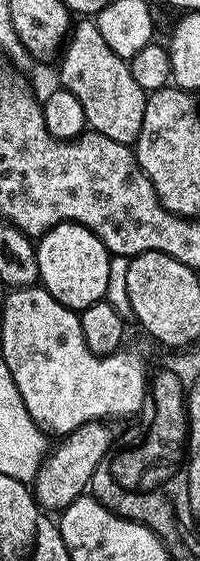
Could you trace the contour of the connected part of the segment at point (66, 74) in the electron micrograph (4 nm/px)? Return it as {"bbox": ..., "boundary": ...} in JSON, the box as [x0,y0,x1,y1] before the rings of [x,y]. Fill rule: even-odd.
{"bbox":[58,19,148,145],"boundary":[[[94,19],[80,20],[83,21],[72,27],[62,49],[58,83],[65,86],[77,102],[81,102],[90,131],[105,134],[105,138],[113,138],[113,142],[134,145],[141,134],[141,122],[145,122],[148,93],[137,86],[127,61],[109,50],[109,42],[101,38],[101,30]]]}

